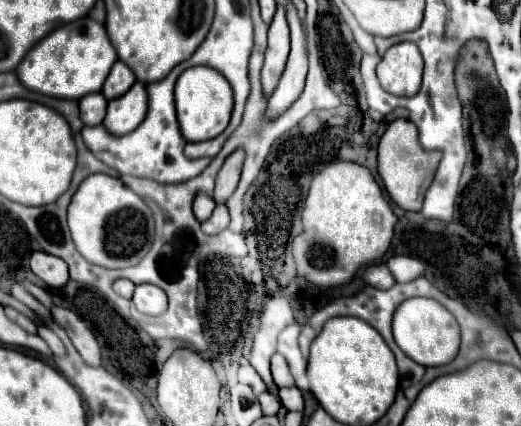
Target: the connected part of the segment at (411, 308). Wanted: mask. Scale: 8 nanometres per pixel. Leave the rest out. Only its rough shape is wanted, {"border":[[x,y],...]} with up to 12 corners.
{"border":[[426,297],[394,313],[396,345],[422,367],[450,363],[460,329]]}

